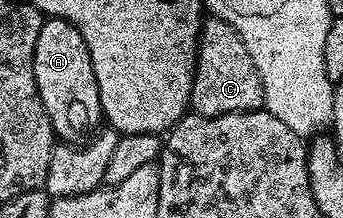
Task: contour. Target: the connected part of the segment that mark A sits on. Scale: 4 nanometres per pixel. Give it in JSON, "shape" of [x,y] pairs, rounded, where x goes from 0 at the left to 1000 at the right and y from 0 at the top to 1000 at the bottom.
{"shape":[[[137,78],[125,96],[117,165],[105,165],[99,326],[105,404],[160,619],[192,661],[259,638],[289,592],[303,528],[292,422],[280,404],[280,330],[268,330],[268,257],[257,257],[257,202],[245,202],[245,165],[233,165],[213,110],[187,83]]]}

